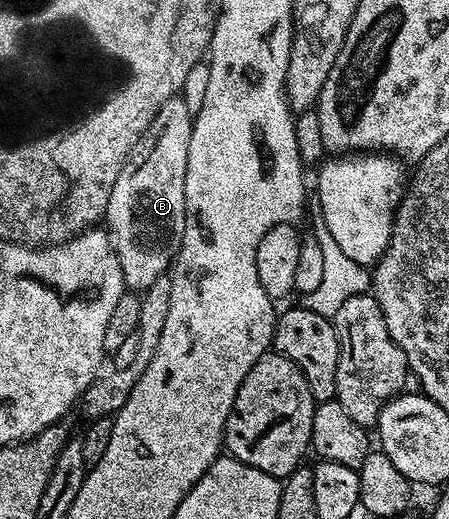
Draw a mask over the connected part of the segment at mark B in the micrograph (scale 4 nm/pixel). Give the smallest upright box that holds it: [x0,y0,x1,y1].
[105,97,193,293]

